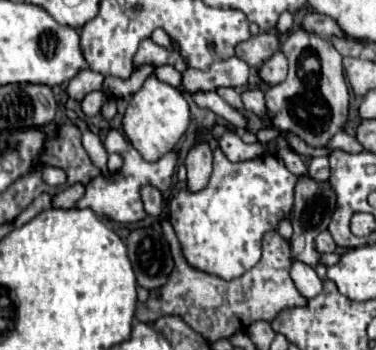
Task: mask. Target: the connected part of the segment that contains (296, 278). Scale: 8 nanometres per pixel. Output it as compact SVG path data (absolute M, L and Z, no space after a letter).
M293 261L291 265L291 279L297 287L297 291L303 295L303 297L315 297L321 293L323 289L323 281L317 277L315 269L301 263L301 261Z

